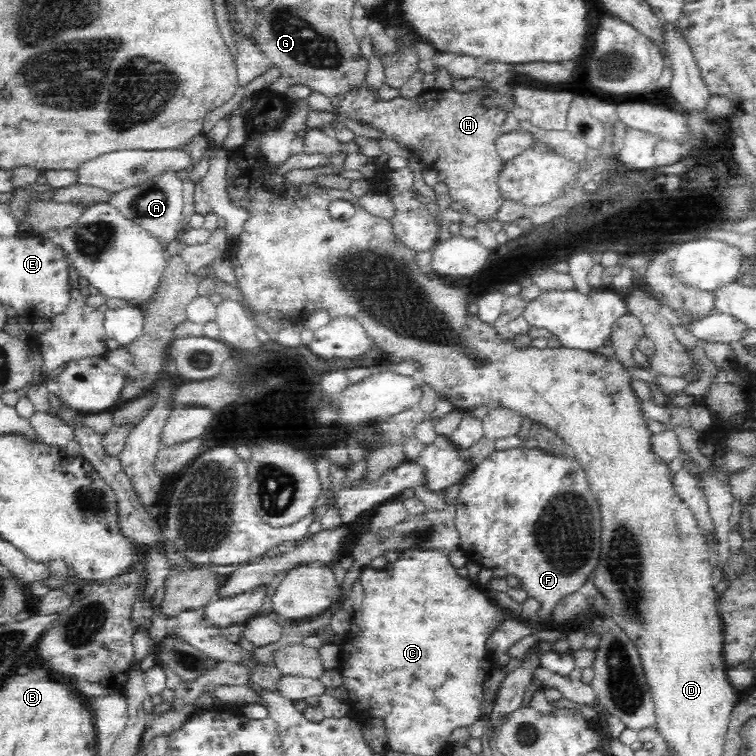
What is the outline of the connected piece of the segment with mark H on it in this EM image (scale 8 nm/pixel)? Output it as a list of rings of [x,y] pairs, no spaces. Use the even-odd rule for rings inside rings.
[[[368,84],[354,85],[346,92],[329,96],[330,104],[336,108],[338,116],[356,120],[362,126],[370,126],[380,130],[384,136],[392,138],[407,146],[417,160],[424,162],[425,168],[432,169],[438,173],[439,182],[444,183],[449,190],[449,195],[462,204],[479,221],[496,221],[498,210],[502,206],[504,197],[500,191],[500,174],[504,172],[506,163],[498,154],[495,147],[496,139],[502,135],[502,124],[505,124],[507,111],[500,106],[484,107],[482,100],[492,94],[492,90],[474,89],[468,92],[457,90],[426,90],[417,97],[395,97],[391,100],[380,100],[378,90],[368,89]]]

